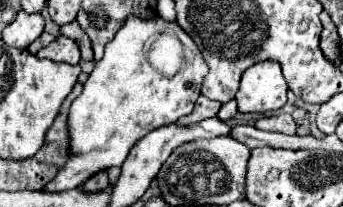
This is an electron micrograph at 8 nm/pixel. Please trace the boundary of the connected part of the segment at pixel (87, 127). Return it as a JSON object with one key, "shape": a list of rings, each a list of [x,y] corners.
{"shape":[[[130,16],[114,40],[106,44],[104,58],[96,62],[96,68],[84,82],[82,94],[70,106],[66,120],[70,156],[44,190],[72,190],[96,172],[122,166],[130,148],[140,138],[192,112],[206,72],[208,66],[194,40],[176,22],[164,22],[160,16],[148,22]]]}

